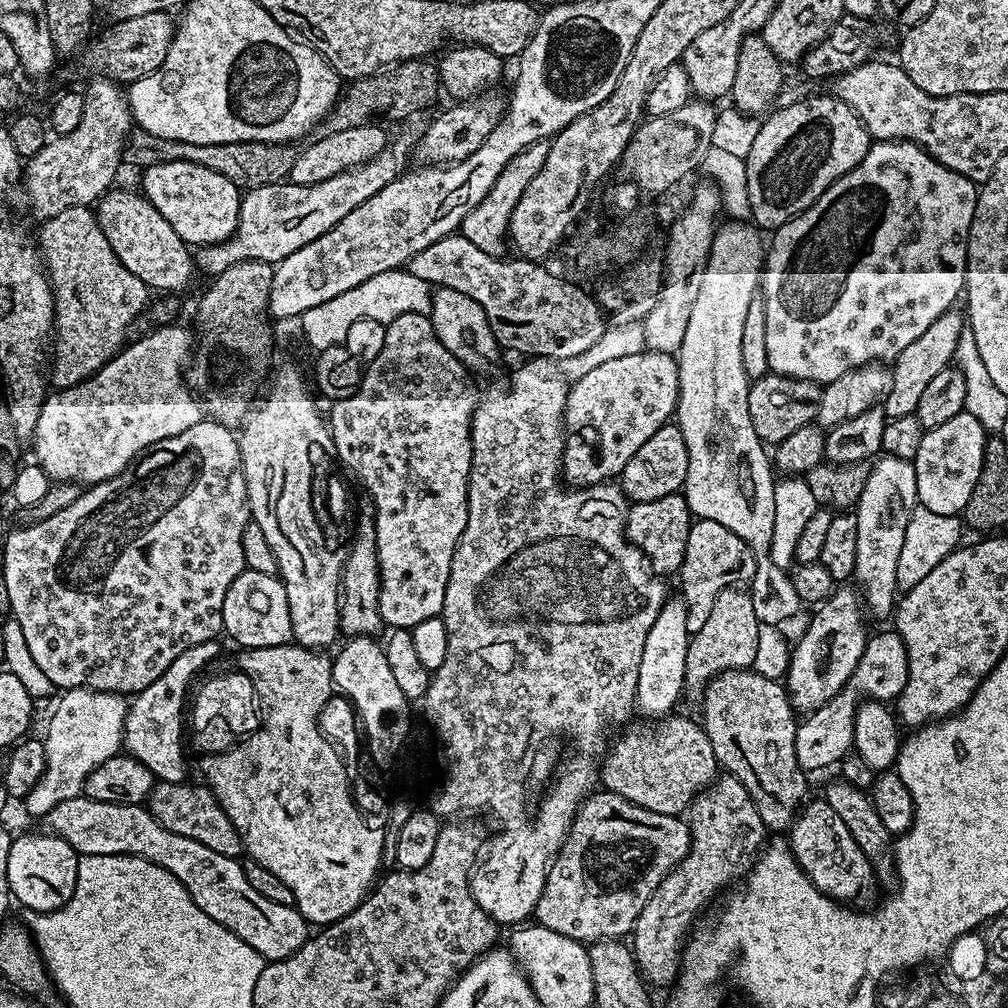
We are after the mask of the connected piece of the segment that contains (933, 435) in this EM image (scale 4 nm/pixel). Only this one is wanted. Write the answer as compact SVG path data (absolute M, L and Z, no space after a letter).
M965 411L950 418L950 422L942 422L942 426L925 431L914 461L919 507L947 516L960 516L963 513L966 502L970 502L970 494L974 494L974 482L978 482L978 474L982 474L985 439L982 422Z

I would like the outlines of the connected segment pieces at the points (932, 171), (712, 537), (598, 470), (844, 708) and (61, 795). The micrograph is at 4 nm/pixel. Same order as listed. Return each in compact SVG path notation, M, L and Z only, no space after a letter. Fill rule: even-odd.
M882 140L873 143L868 149L866 158L862 158L862 162L858 162L858 166L854 166L854 170L850 170L842 178L838 178L830 185L824 193L804 212L800 212L793 220L788 220L784 225L775 229L776 236L766 248L766 259L763 263L762 273L762 295L764 297L764 305L766 306L766 358L768 359L768 367L777 376L789 376L795 380L809 380L818 385L829 384L834 382L834 378L842 378L842 374L846 374L855 368L861 368L863 364L873 362L892 362L895 361L898 354L902 354L902 350L906 350L906 346L910 346L910 342L914 342L914 338L919 338L925 330L938 318L942 318L942 314L946 314L953 307L952 304L956 299L961 299L964 292L964 279L966 278L966 266L968 265L968 235L970 234L970 226L974 218L974 206L976 205L977 185L967 180L962 174L958 174L954 170L950 170L946 166L942 166L942 162L938 162L924 148L919 148L916 144L909 144L898 140Z
M697 519L686 538L686 554L678 573L680 592L686 608L686 626L690 633L702 630L714 598L722 590L748 582L754 574L754 553L737 534L722 526L719 522ZM742 580L742 581L740 581Z
M643 351L638 354L626 354L626 358L614 358L611 362L602 362L602 366L598 366L595 370L590 370L590 374L571 381L568 389L568 397L566 398L566 410L564 411L564 467L562 476L569 485L577 488L588 488L591 484L603 484L611 481L613 478L619 477L620 472L626 466L626 462L630 462L630 458L634 458L634 454L638 454L642 442L647 442L649 438L655 434L664 424L669 423L675 417L676 403L679 401L679 366L677 357L670 352L650 352Z
M894 630L871 635L854 674L842 688L826 702L824 707L809 713L796 727L795 754L798 764L805 773L812 774L814 770L822 770L830 765L840 763L853 749L854 718L862 703L862 698L876 702L891 703L899 696L906 686L908 677L908 655L905 644Z
M69 688L63 693L64 696L60 700L60 705L52 712L52 717L48 720L48 736L43 737L44 749L46 750L46 770L42 774L42 778L34 786L34 790L30 790L30 794L25 796L22 801L22 807L32 816L40 816L40 818L47 817L50 810L54 810L54 806L58 806L58 802L66 802L70 798L81 795L84 790L84 783L86 778L98 766L102 766L102 762L106 762L106 758L117 755L121 751L124 742L124 719L128 714L129 701L123 695L115 692L96 692L93 688Z

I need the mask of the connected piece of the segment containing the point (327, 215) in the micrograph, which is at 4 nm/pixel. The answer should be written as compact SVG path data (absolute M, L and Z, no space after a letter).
M393 139L370 162L349 172L326 178L326 182L317 184L271 184L247 189L240 202L238 226L229 240L221 244L205 244L194 252L194 264L197 269L209 272L215 278L222 270L230 270L238 262L261 260L273 266L289 257L294 251L326 234L336 223L355 207L362 206L368 198L373 198L384 186L394 182L410 164L410 144L404 140Z

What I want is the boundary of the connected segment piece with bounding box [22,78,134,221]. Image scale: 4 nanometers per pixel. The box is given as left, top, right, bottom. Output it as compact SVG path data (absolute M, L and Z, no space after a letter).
M96 78L89 88L83 89L84 109L82 110L82 122L77 129L65 136L56 136L49 139L38 154L34 154L23 165L22 189L32 199L32 212L40 216L41 221L50 220L53 216L62 214L70 206L95 205L113 187L112 179L116 171L122 168L124 146L129 132L134 127L132 112L128 108L128 97L125 89L115 80Z

